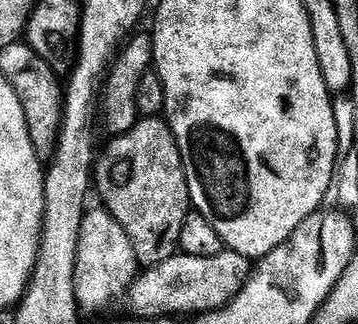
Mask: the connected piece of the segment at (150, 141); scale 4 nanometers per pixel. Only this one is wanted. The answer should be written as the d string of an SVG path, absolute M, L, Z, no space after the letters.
M141 118L131 130L120 133L109 144L105 157L100 157L95 168L95 184L101 187L100 203L112 211L113 216L127 230L131 246L141 266L152 266L167 258L178 255L180 231L184 220L191 211L189 187L185 177L183 158L175 142L175 134L169 128L169 121L164 118Z

